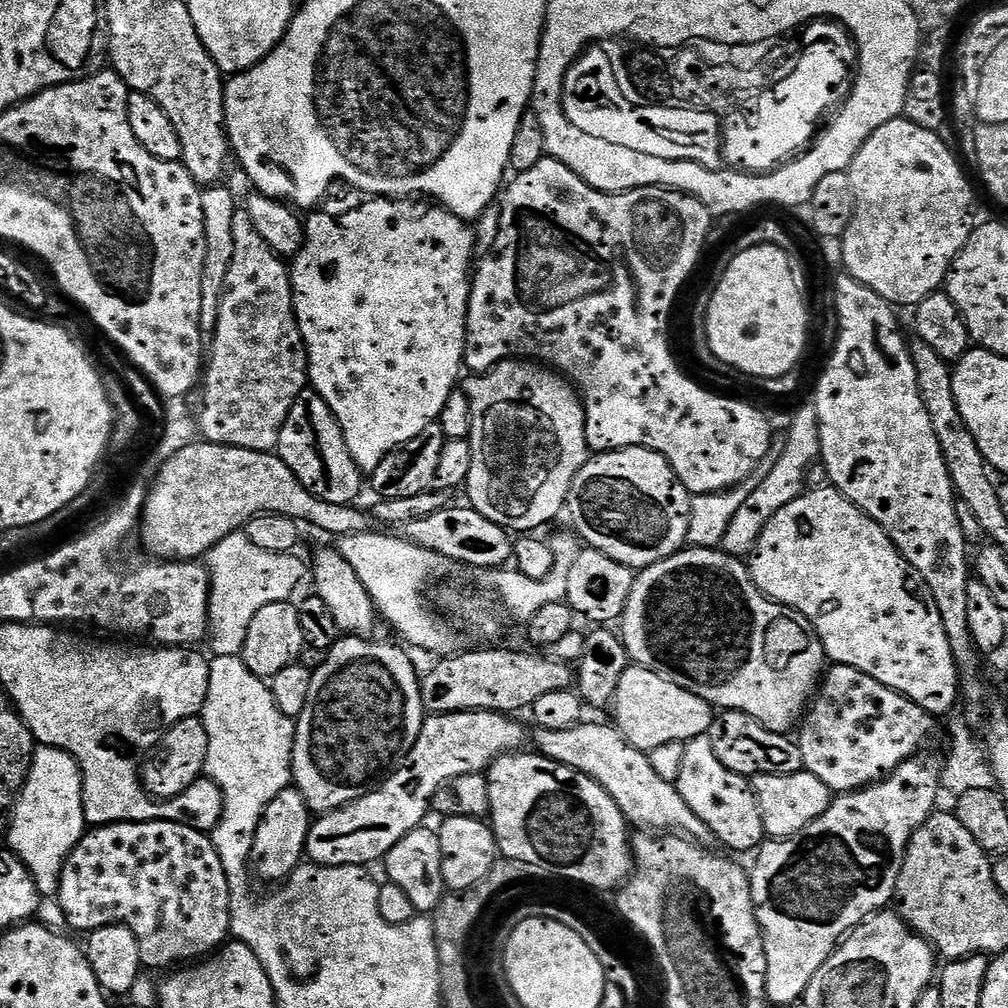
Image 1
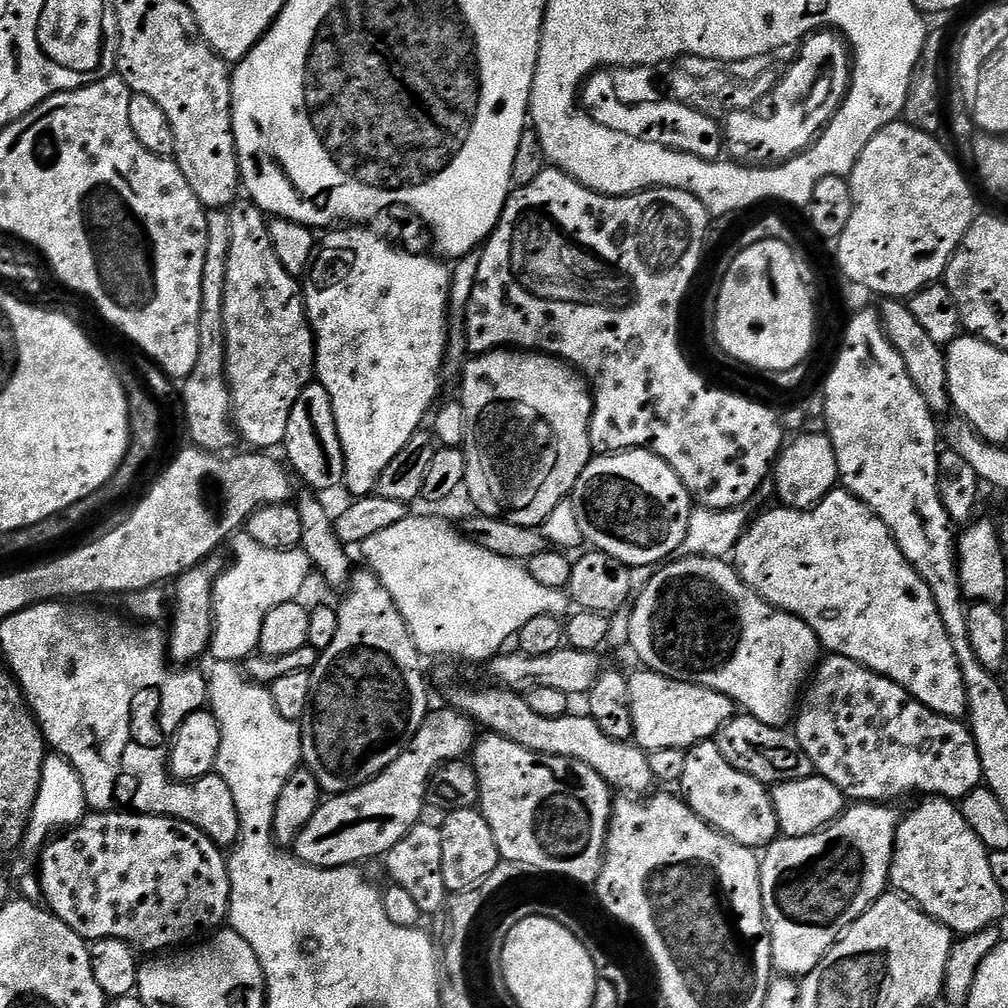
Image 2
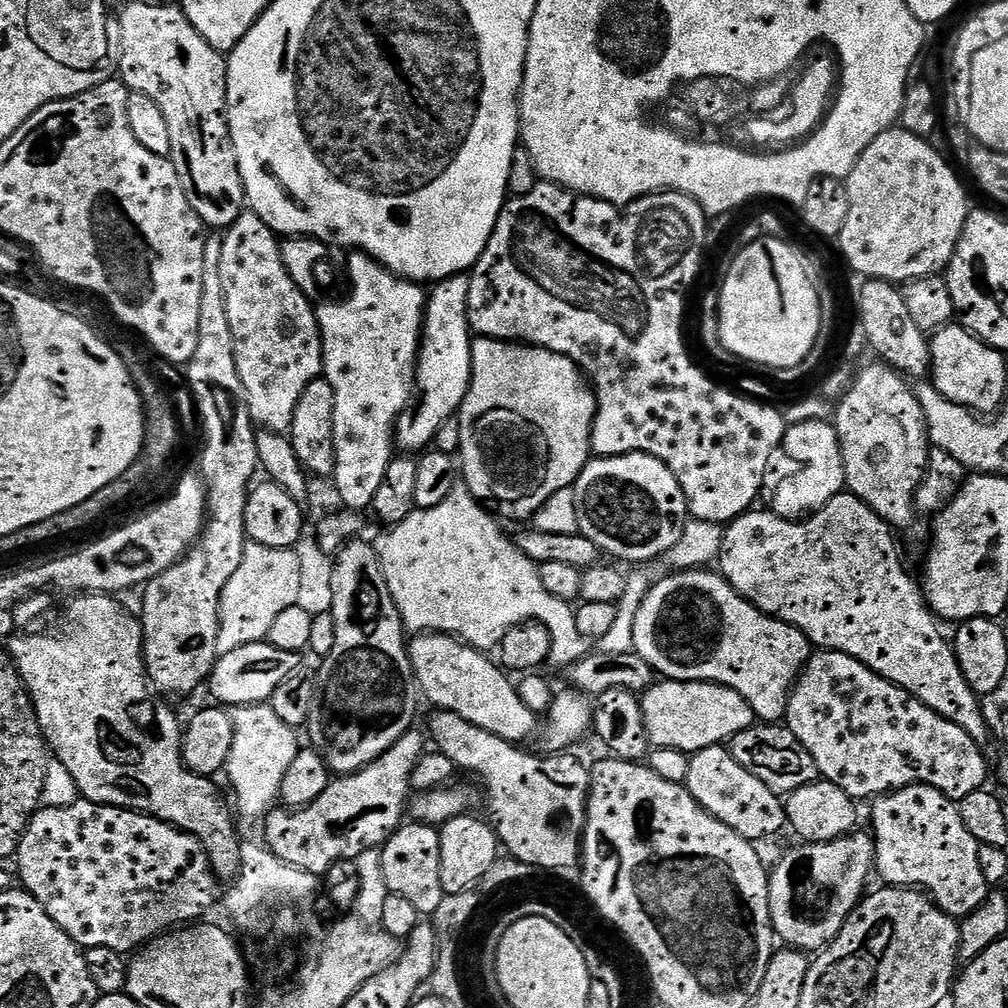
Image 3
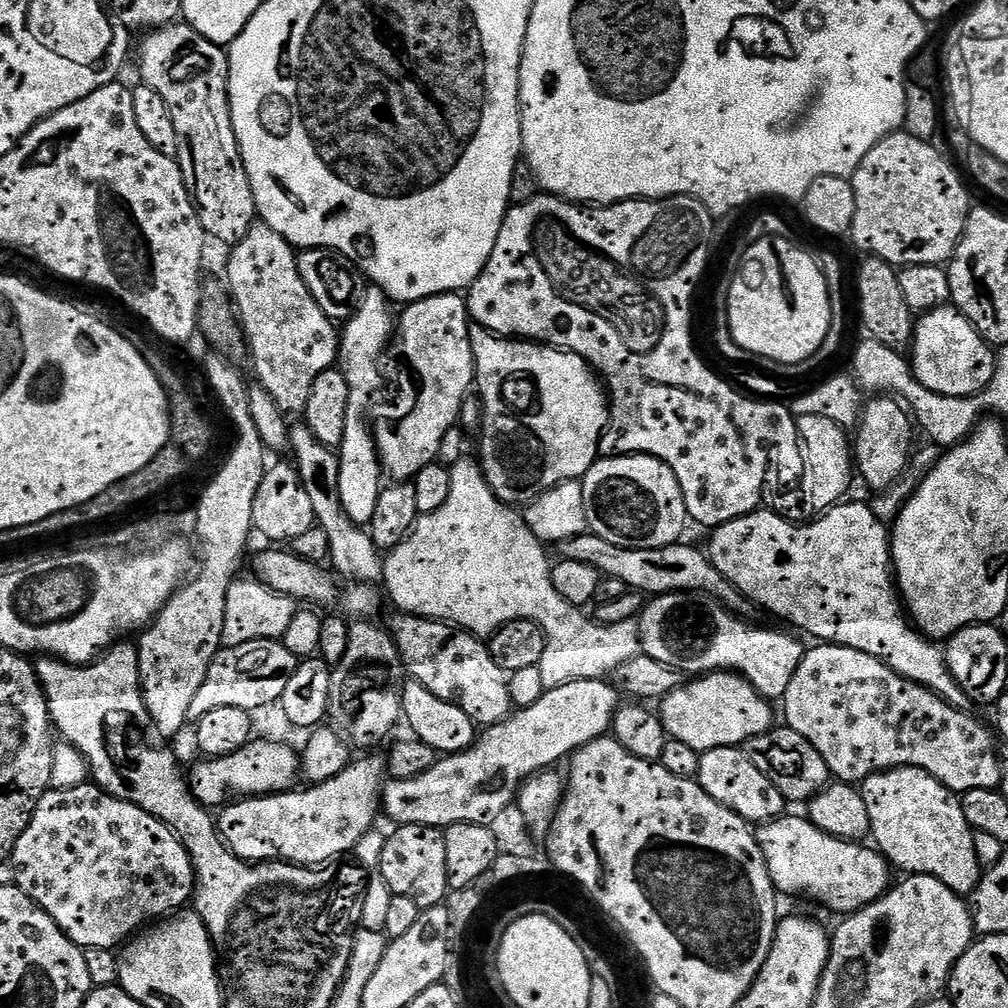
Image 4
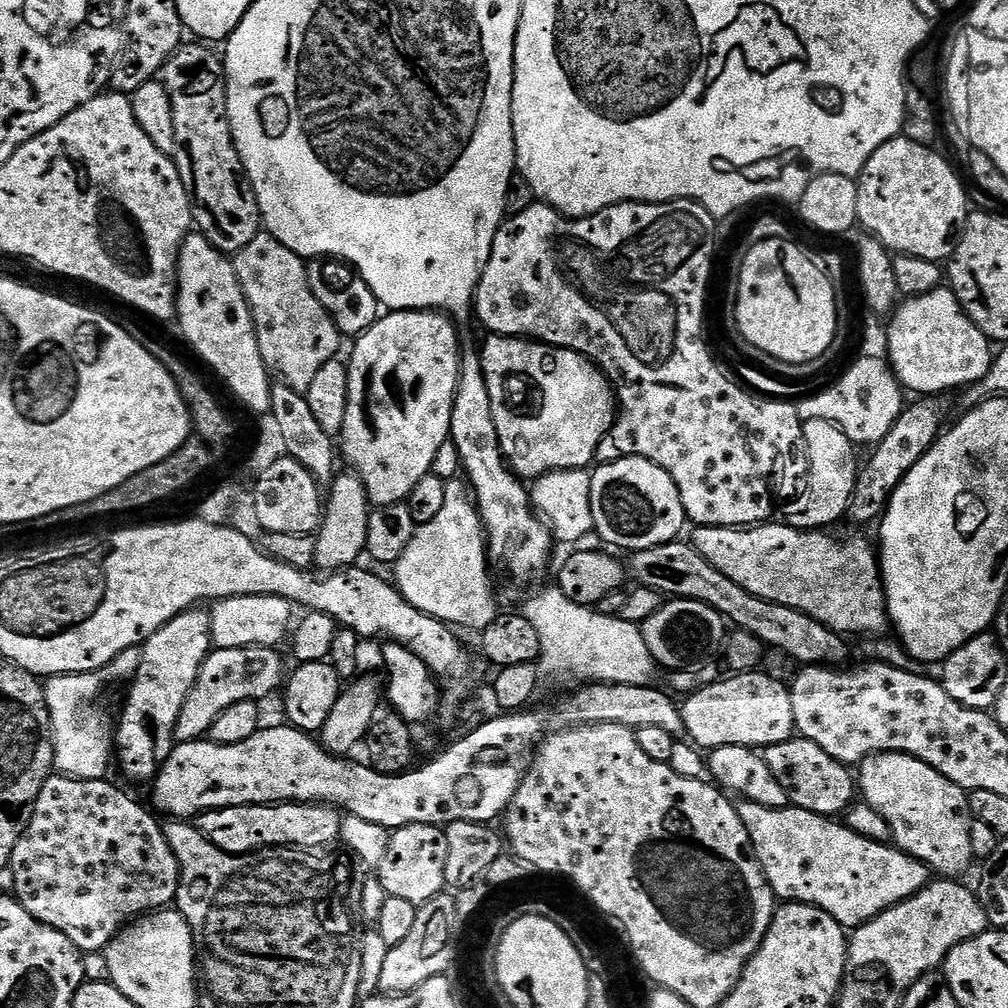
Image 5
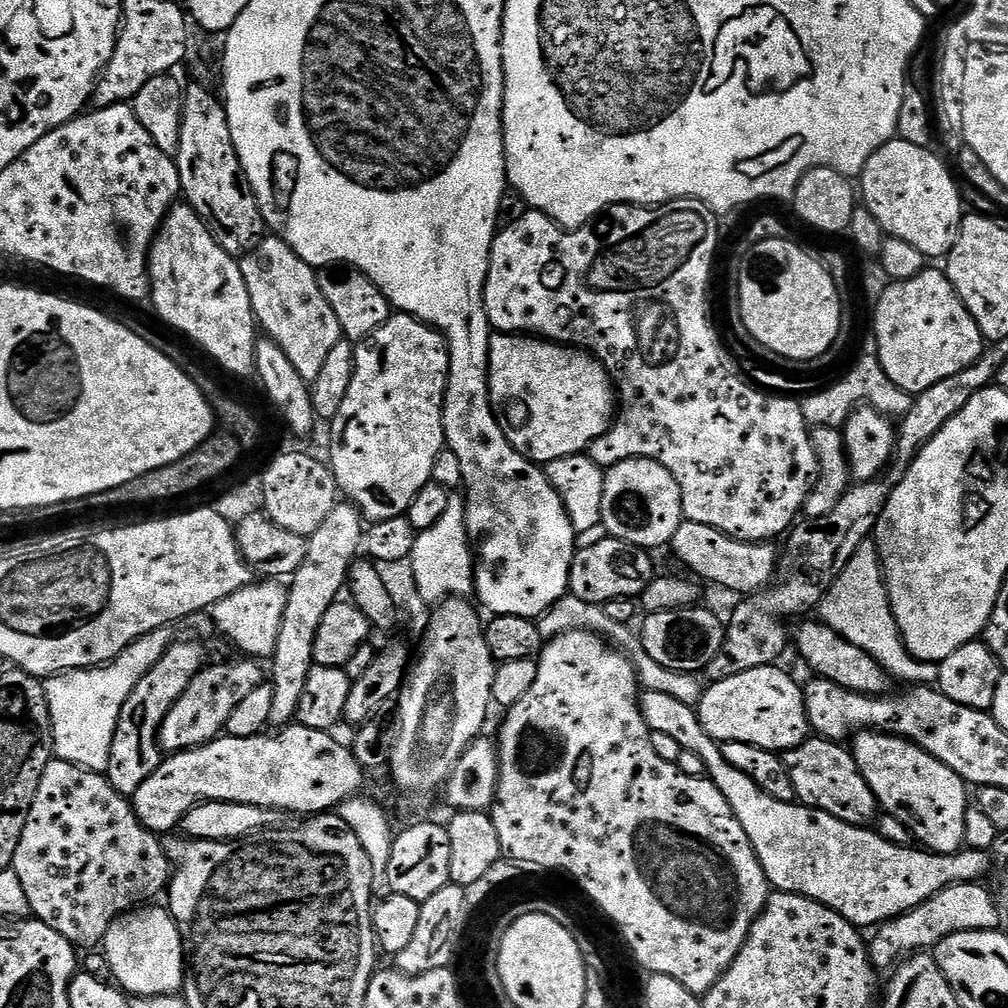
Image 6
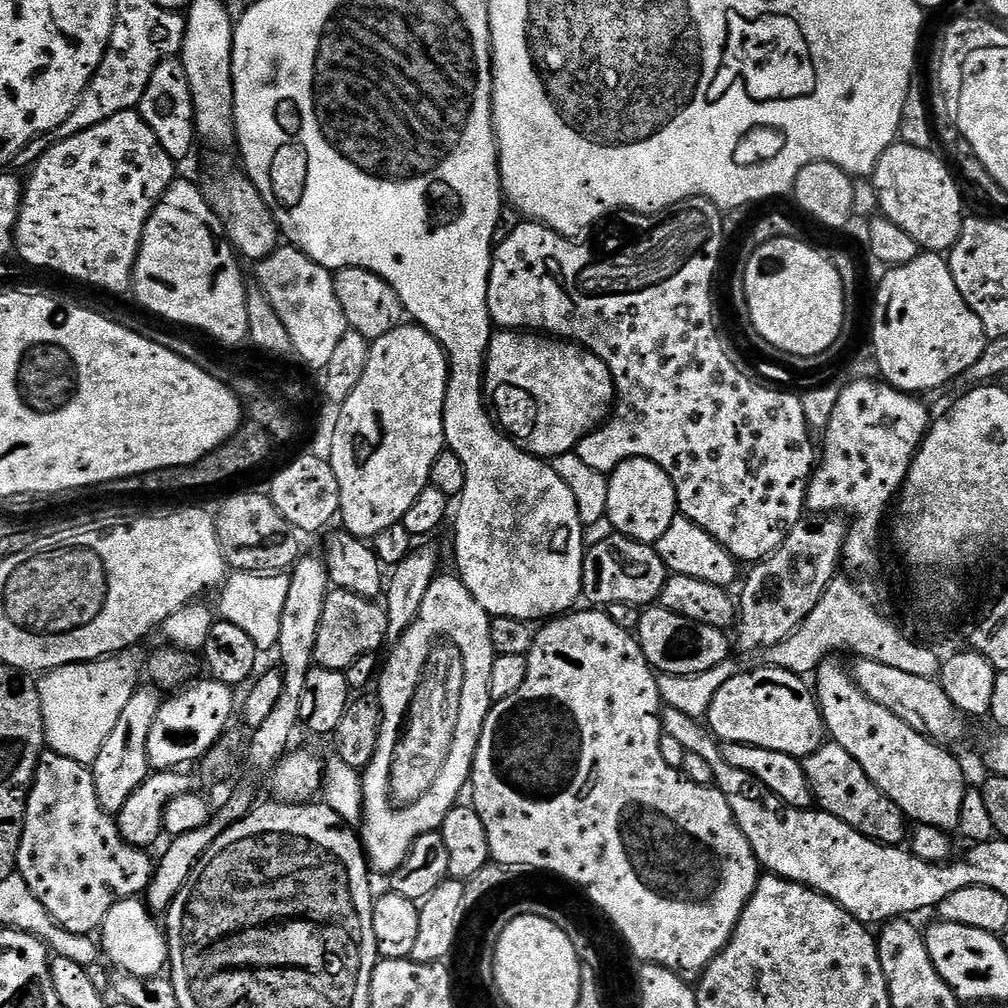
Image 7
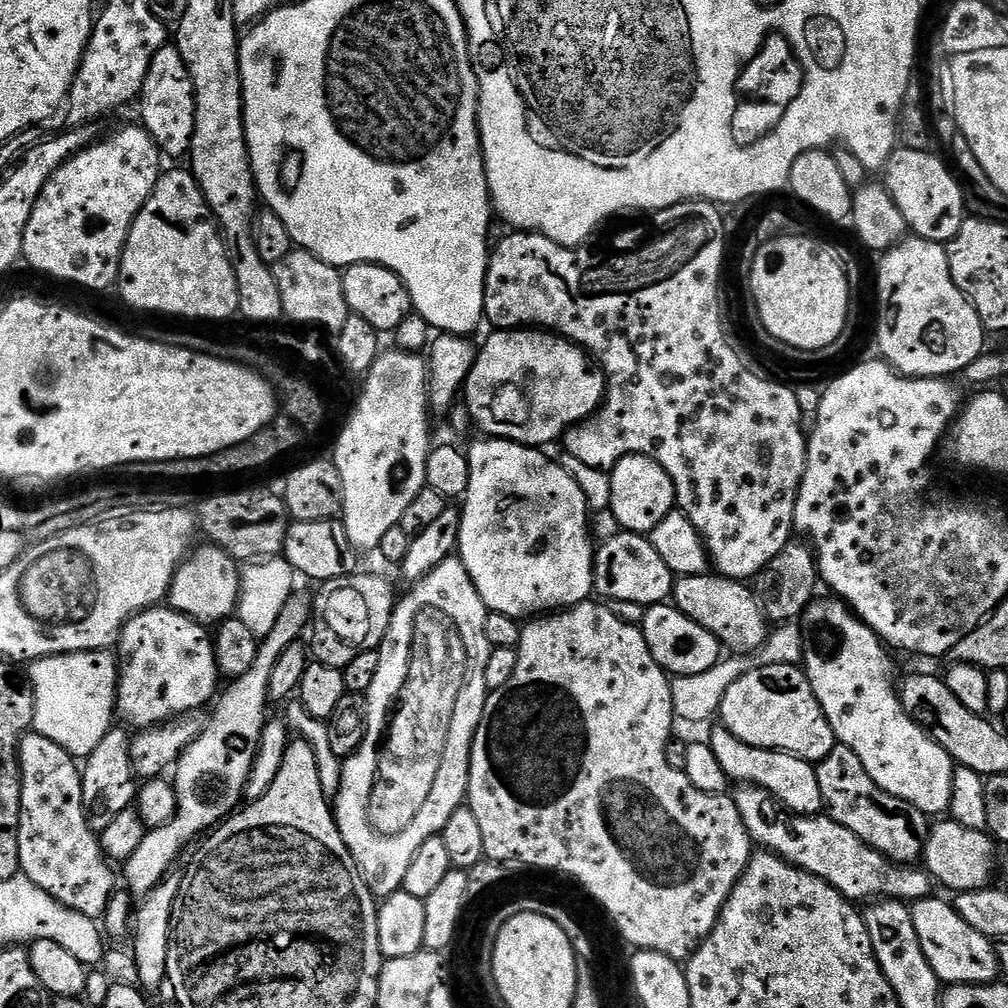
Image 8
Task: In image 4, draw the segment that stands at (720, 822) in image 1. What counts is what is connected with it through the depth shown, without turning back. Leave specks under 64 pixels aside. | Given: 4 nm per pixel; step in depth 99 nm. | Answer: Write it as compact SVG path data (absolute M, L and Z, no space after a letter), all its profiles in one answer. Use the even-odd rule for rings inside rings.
M743 747L715 748L703 753L698 783L710 798L714 798L714 802L734 810L734 814L753 826L767 824L769 820L778 820L785 815L784 795L774 782L770 782L770 778L766 778L766 774L762 774L762 770L758 770L758 766L754 766L754 762L750 762L750 758L746 758Z

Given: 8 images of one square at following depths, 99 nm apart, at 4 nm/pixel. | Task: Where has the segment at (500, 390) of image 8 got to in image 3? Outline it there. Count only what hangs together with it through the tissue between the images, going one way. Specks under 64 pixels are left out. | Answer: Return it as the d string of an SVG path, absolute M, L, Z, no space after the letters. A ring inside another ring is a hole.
M476 336L472 341L472 377L466 398L458 413L462 442L458 453L458 464L462 469L462 482L468 493L480 501L485 508L491 510L497 517L508 520L528 520L535 517L537 510L558 490L571 488L580 476L581 470L588 465L592 452L592 424L596 420L596 394L590 387L585 373L569 356L551 352L545 348L537 348L523 342L494 340L491 336Z

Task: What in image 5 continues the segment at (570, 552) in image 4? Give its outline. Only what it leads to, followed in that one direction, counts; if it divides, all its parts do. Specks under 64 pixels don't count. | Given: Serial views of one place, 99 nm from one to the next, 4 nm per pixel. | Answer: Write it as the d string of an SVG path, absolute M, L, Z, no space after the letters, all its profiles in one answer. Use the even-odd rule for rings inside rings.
M677 538L662 546L650 546L650 550L638 550L626 560L626 568L642 588L649 588L660 593L664 598L683 598L697 600L720 613L729 625L741 632L748 632L769 649L777 648L785 652L800 666L840 666L845 663L848 648L844 645L845 637L839 632L827 628L822 622L810 618L797 608L787 608L778 602L758 598L750 590L742 590L738 582L730 582L726 574L714 570L702 554L691 543Z

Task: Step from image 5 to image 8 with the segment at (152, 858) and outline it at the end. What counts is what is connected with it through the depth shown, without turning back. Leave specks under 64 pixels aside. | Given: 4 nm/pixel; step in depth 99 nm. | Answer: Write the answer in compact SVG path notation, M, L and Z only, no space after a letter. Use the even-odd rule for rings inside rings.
M30 734L21 741L22 806L18 826L18 858L21 873L78 914L103 917L117 891L116 876L104 855L100 838L90 826L82 802L82 768L58 742Z

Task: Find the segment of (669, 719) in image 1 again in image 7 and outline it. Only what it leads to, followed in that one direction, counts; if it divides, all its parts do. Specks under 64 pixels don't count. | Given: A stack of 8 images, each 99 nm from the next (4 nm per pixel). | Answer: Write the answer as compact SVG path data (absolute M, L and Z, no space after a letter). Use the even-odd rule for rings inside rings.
M756 666L753 672L741 670L718 694L706 717L707 727L717 741L762 746L803 758L825 743L826 729L820 705L807 679L781 668Z

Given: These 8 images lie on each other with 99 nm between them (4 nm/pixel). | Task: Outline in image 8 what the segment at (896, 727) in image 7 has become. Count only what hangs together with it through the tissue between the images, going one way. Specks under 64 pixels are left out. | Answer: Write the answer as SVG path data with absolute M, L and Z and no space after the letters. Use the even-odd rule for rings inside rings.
M813 599L798 627L804 638L802 671L837 741L858 754L866 774L886 794L910 802L929 818L943 817L952 797L952 756L904 711L892 682L896 668L880 637L846 604L833 601Z

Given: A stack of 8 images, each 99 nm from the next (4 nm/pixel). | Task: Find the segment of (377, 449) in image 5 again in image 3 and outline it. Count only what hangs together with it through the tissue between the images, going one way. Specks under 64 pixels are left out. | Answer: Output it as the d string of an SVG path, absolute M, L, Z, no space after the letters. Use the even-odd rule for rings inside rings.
M467 275L451 276L449 280L441 280L435 285L436 288L430 292L426 302L426 313L424 316L424 331L420 342L420 354L416 362L416 374L414 377L415 397L414 407L405 410L396 420L396 431L394 440L400 444L405 453L420 454L435 441L438 430L447 420L453 419L459 413L462 402L468 393L470 378L472 377L472 341L474 333L468 325L468 303L470 302L470 279Z

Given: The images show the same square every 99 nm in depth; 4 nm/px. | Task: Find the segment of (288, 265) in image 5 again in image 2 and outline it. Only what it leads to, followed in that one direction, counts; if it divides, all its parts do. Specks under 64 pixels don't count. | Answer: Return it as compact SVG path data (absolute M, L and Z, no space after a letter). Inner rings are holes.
M240 198L231 205L230 254L226 258L226 290L224 291L224 329L226 330L226 378L232 403L231 421L237 437L256 450L276 450L284 443L290 410L298 402L298 394L313 383L316 371L316 339L308 325L304 309L304 293L297 277L282 266L270 242L269 217L250 198Z

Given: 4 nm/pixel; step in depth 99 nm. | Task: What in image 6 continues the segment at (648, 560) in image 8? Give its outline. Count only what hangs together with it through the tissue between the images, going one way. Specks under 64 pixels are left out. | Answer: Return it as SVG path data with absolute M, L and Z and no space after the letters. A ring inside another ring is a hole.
M603 538L577 551L570 566L568 590L571 596L582 602L603 605L614 598L638 598L654 579L652 560L645 549L628 544L624 540Z

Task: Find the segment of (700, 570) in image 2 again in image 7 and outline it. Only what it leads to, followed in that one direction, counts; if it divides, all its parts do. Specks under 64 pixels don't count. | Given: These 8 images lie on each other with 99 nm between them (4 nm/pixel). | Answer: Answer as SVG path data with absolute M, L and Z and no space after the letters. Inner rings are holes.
M659 606L645 607L640 614L638 629L640 648L646 654L653 669L665 676L702 674L702 670L710 670L723 660L729 659L730 640L724 636L727 635L723 628L699 624Z

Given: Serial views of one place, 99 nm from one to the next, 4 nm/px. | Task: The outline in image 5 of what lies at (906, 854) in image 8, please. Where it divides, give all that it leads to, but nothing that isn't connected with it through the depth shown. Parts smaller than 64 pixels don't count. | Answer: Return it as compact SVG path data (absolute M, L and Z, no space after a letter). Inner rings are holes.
M793 738L786 742L772 744L763 749L762 755L766 766L770 766L770 774L778 778L782 790L786 790L789 805L793 808L810 810L819 816L836 818L847 813L858 796L858 784L854 772L849 765L838 762L822 750L822 746L814 746L814 742L803 738Z

